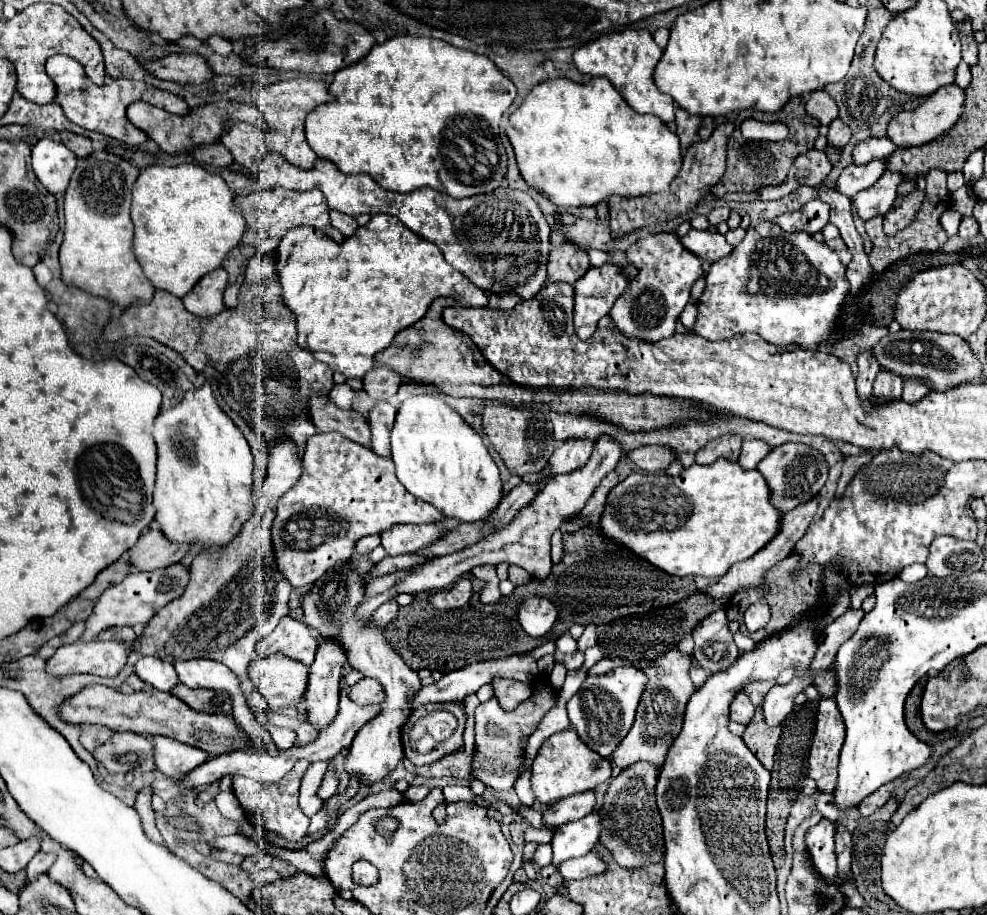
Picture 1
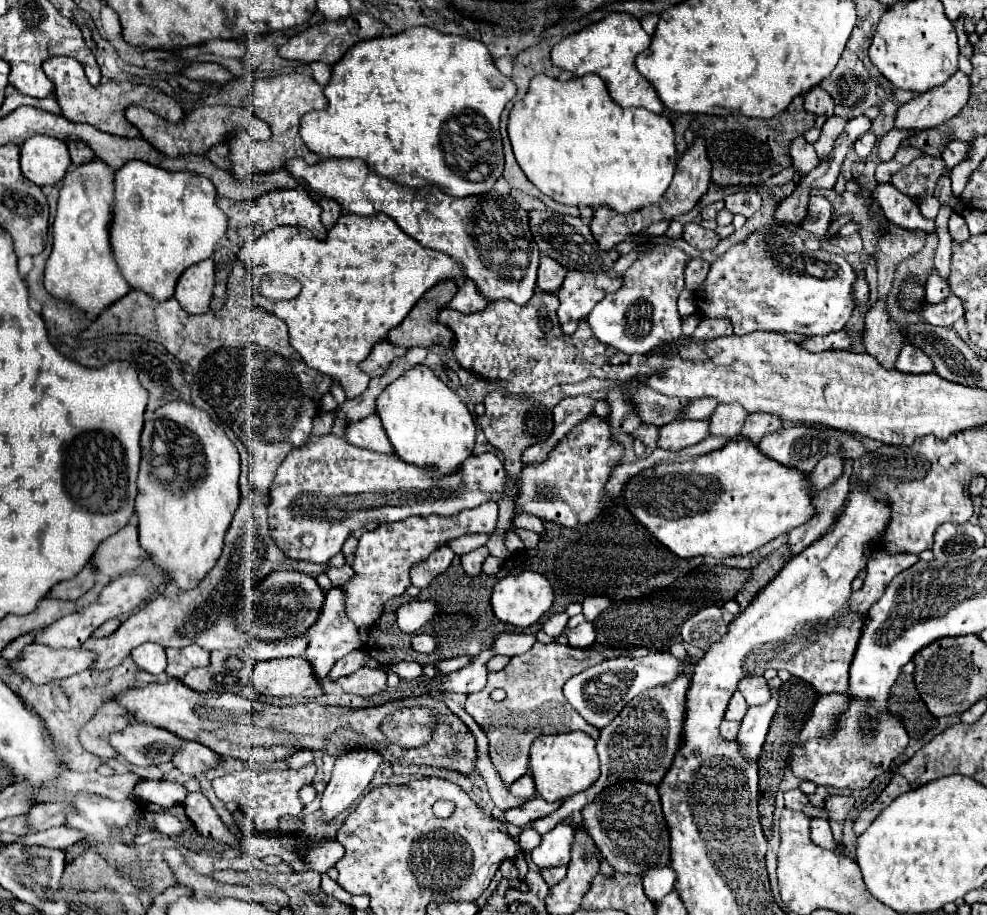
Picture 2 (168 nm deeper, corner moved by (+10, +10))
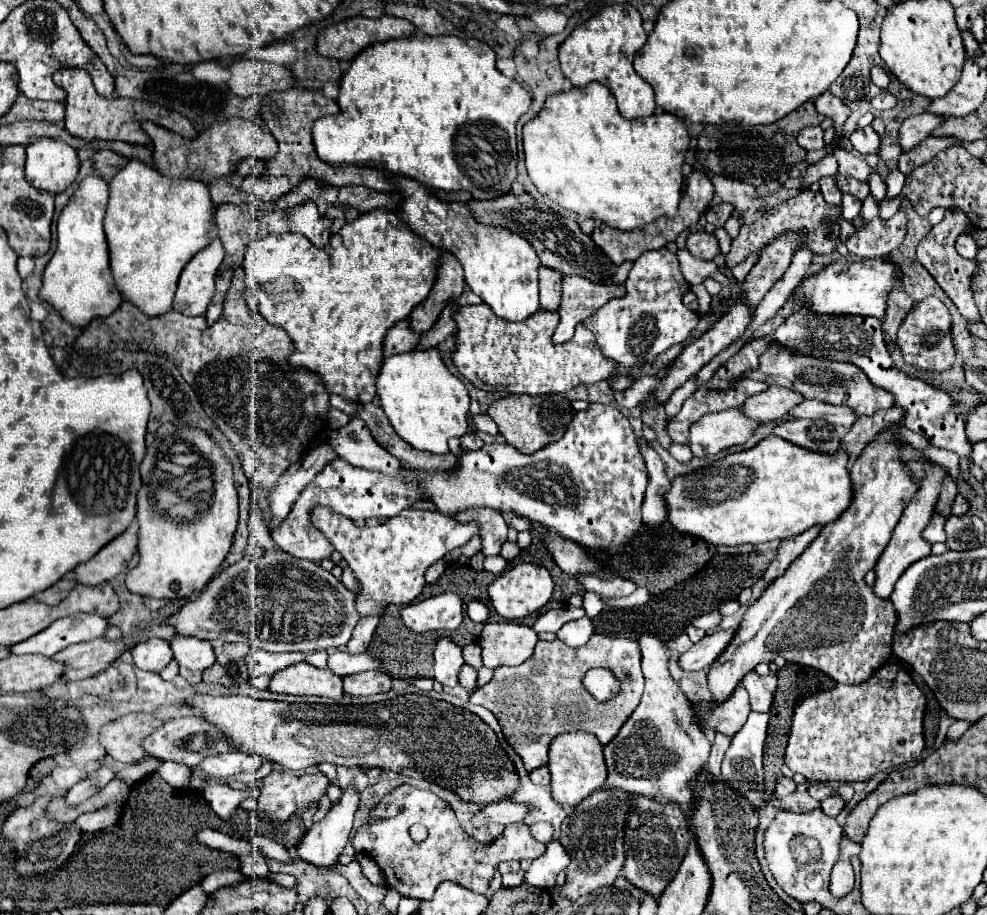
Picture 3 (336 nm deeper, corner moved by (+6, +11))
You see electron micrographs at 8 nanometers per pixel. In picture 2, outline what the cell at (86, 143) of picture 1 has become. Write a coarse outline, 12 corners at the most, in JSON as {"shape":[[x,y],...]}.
{"shape":[[71,142],[69,152],[75,166],[95,160],[95,152],[87,144]]}

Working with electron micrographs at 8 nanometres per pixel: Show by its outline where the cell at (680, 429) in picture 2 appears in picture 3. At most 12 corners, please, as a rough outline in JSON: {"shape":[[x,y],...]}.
{"shape":[[739,409],[709,413],[689,429],[695,457],[745,443],[759,423]]}

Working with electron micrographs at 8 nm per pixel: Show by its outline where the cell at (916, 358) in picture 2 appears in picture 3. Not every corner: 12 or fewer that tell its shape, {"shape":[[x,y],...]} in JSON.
{"shape":[[937,297],[917,303],[895,343],[905,363],[943,373],[955,361],[951,317]]}

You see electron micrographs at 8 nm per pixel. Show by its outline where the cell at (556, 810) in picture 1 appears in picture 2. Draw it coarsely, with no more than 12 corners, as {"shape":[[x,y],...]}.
{"shape":[[541,796],[505,810],[509,824],[525,828],[555,812],[561,802],[549,804]]}

